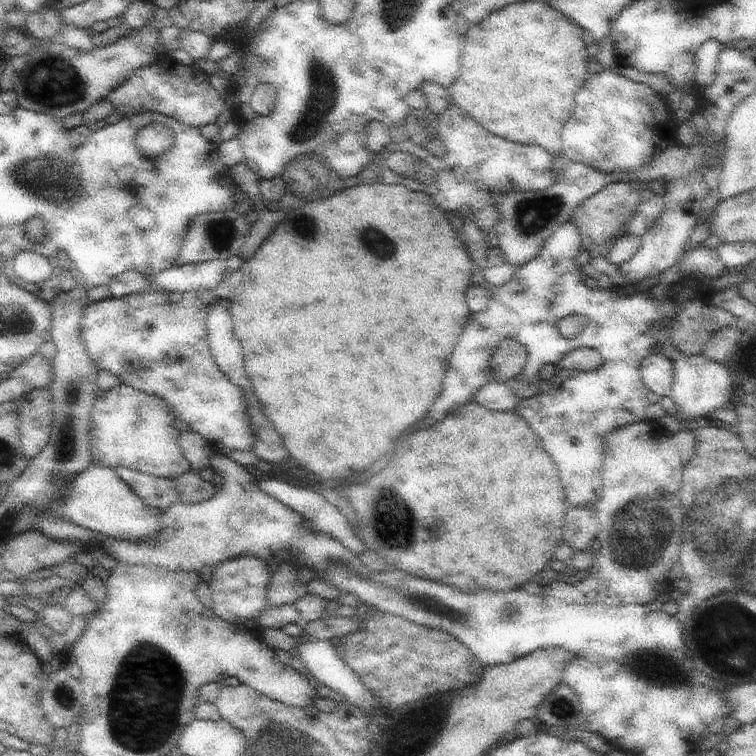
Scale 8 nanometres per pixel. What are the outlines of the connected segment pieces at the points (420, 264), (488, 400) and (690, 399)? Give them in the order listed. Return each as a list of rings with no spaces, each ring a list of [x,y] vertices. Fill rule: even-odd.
[[[384,181],[361,183],[322,200],[306,200],[301,208],[288,212],[286,218],[257,248],[256,254],[228,276],[228,300],[230,314],[234,318],[234,332],[242,344],[246,374],[258,394],[262,412],[274,424],[288,454],[300,462],[302,468],[316,474],[319,480],[342,480],[352,476],[353,472],[368,470],[412,424],[420,422],[428,414],[440,396],[451,354],[472,313],[466,290],[478,280],[476,264],[464,248],[464,239],[456,234],[448,222],[447,212],[429,194],[396,183],[389,185]]]
[[[492,378],[484,386],[481,386],[476,394],[473,394],[472,401],[488,410],[498,412],[518,409],[519,402],[522,399],[507,382],[501,383]]]
[[[703,354],[693,357],[678,356],[674,361],[675,379],[671,390],[671,397],[679,406],[680,419],[686,424],[696,424],[698,420],[710,418],[710,413],[717,408],[724,408],[730,404],[734,386],[732,386],[732,376],[724,365]]]

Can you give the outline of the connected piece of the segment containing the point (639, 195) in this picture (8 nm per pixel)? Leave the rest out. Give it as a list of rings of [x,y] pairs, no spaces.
[[[618,181],[576,207],[571,220],[579,230],[584,250],[590,251],[592,258],[598,255],[607,257],[618,238],[627,233],[633,214],[649,194],[649,184],[648,181]]]

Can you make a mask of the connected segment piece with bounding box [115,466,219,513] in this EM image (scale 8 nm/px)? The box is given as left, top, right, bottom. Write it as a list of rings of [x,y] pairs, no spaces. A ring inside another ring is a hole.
[[[124,466],[116,468],[115,471],[130,490],[134,490],[142,500],[146,500],[150,506],[158,508],[162,513],[176,502],[204,502],[219,490],[218,486],[204,480],[199,471],[186,472],[180,478],[160,478]]]

